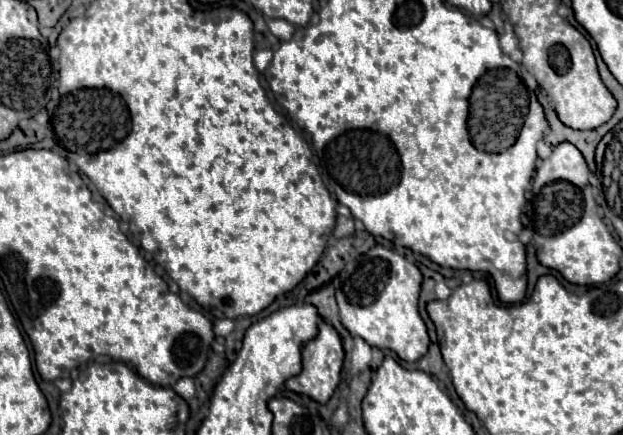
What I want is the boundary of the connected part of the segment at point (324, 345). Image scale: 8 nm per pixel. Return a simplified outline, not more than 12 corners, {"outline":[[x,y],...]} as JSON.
{"outline":[[319,323],[303,345],[303,371],[285,381],[289,391],[327,403],[339,385],[343,345]]}

